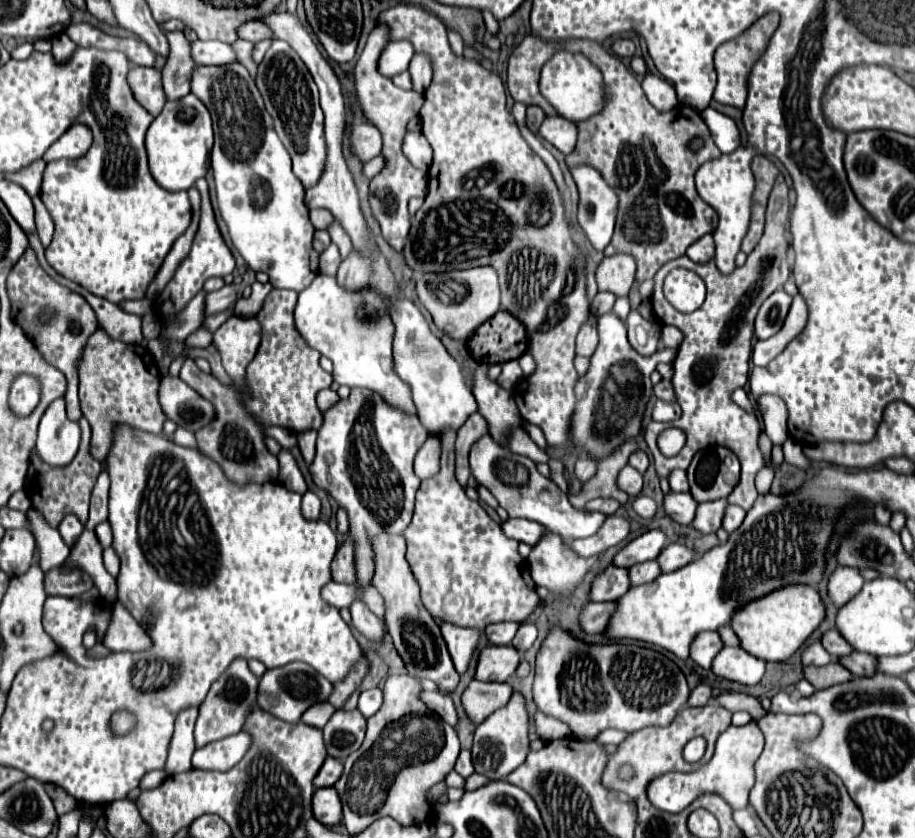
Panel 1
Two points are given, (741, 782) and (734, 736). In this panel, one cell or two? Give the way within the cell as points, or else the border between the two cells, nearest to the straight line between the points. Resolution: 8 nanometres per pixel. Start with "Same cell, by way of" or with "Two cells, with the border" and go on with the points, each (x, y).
Same cell, by way of (740, 759)

